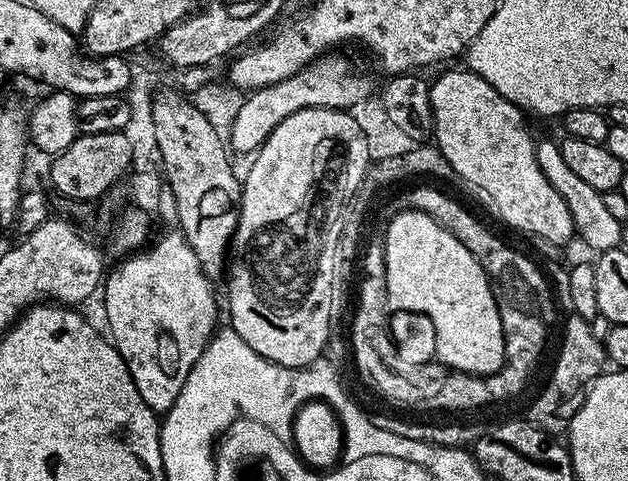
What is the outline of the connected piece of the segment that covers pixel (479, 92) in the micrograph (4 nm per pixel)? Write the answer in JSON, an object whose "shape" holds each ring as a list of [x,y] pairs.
{"shape":[[[469,68],[446,70],[438,79],[429,83],[432,116],[434,117],[433,141],[438,151],[452,164],[455,175],[463,178],[470,186],[475,186],[480,193],[498,209],[498,214],[510,226],[523,230],[526,236],[543,237],[559,244],[566,244],[575,237],[572,212],[564,204],[564,196],[548,184],[548,176],[540,172],[540,164],[534,155],[535,139],[530,139],[526,131],[523,111],[513,106],[507,98],[500,96],[488,80],[474,74]]]}

